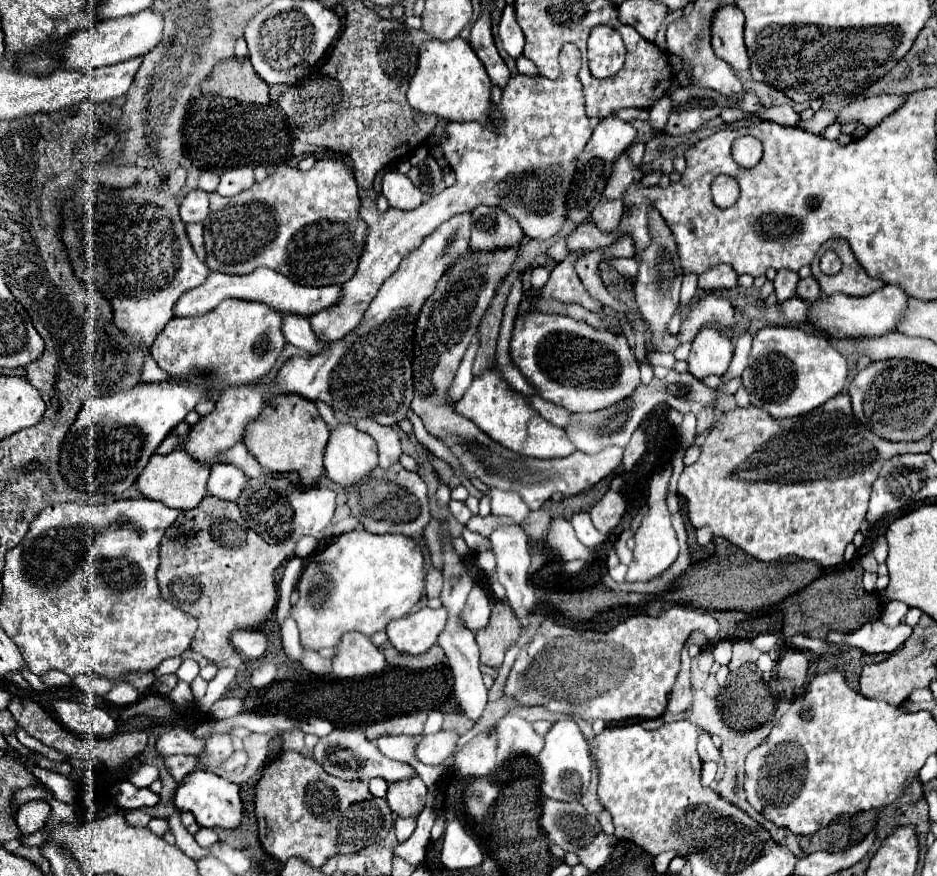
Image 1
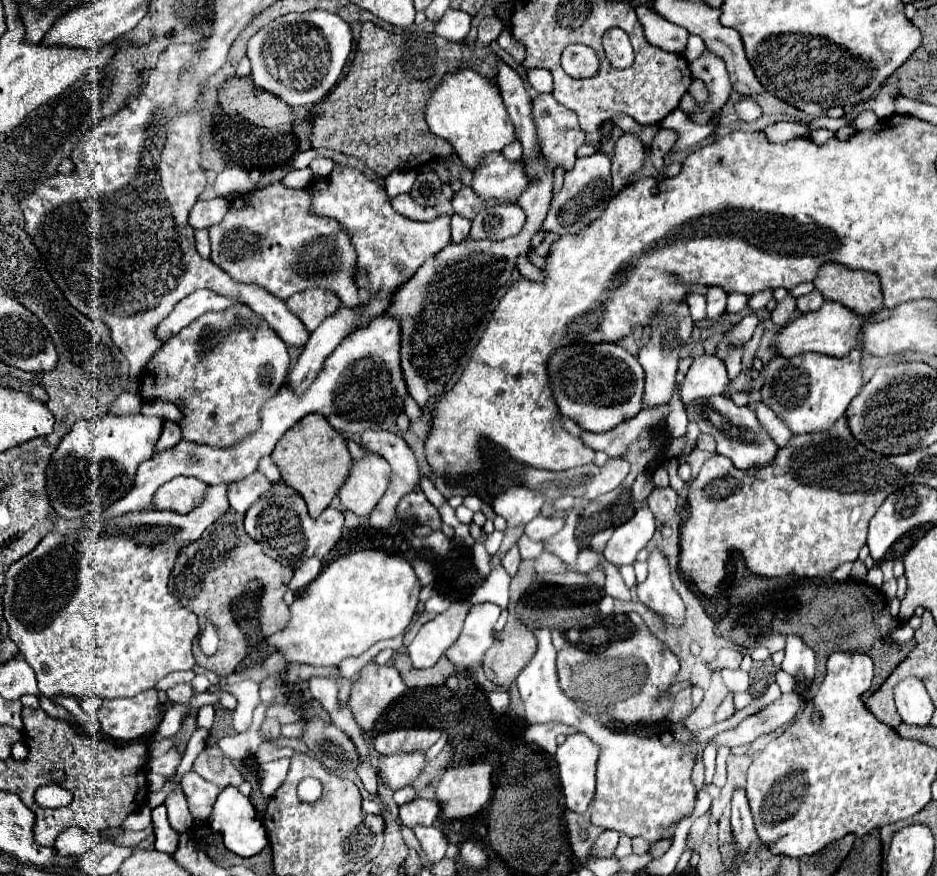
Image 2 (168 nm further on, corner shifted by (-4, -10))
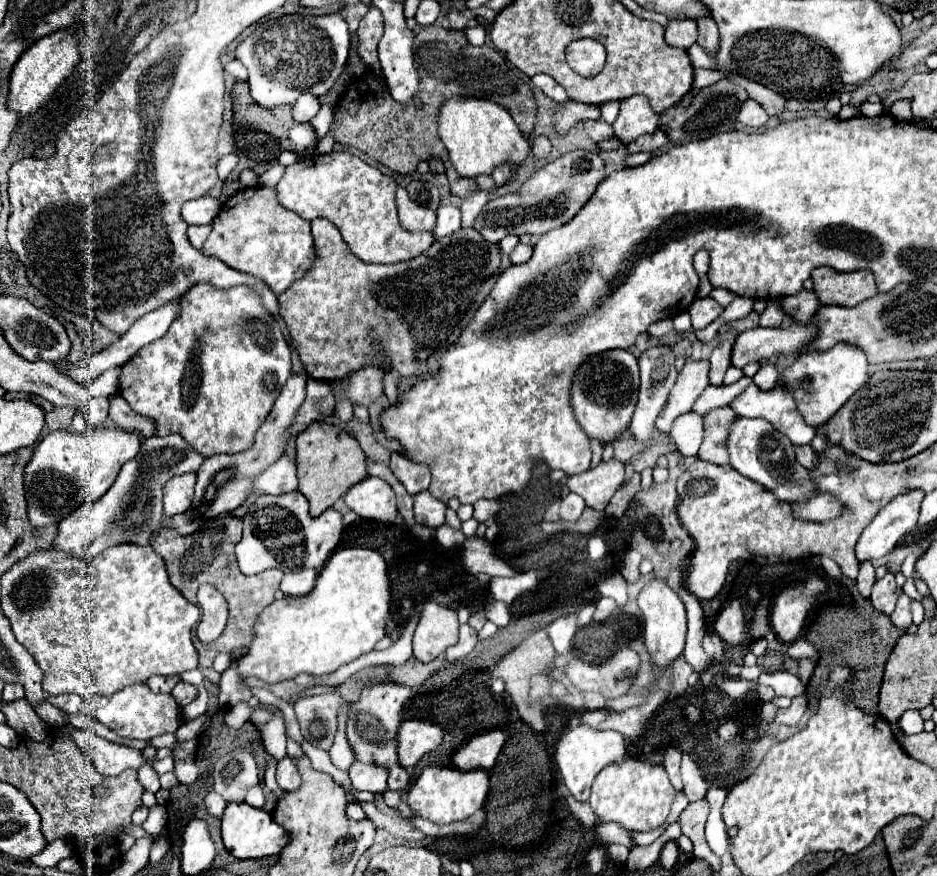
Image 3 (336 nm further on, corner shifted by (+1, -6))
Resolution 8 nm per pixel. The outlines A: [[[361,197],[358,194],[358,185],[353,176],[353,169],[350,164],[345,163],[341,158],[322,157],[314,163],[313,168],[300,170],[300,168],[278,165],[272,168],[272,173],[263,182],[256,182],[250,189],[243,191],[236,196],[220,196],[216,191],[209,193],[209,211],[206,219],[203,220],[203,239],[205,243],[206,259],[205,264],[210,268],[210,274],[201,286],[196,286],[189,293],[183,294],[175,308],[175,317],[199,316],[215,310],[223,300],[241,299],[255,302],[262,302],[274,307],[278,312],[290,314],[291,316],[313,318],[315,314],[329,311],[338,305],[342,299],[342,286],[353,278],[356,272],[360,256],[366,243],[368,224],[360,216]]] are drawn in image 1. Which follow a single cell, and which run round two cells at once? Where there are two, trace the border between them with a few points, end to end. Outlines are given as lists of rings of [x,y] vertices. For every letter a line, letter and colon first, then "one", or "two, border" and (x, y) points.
A: two, border (211, 271), (245, 274), (264, 266), (302, 285), (340, 285)

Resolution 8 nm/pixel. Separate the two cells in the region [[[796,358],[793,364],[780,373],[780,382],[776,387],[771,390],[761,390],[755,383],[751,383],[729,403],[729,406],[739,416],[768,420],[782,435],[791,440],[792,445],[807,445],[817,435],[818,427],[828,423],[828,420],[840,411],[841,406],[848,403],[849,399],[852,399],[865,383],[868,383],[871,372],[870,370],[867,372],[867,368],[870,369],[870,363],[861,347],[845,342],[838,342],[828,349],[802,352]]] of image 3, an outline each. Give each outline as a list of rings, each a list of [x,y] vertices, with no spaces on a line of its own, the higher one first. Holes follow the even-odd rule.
[[[838,342],[831,348],[810,350],[796,356],[796,360],[780,373],[778,387],[790,392],[795,399],[797,410],[801,417],[813,428],[828,423],[832,416],[840,411],[843,404],[848,403],[868,383],[871,372],[870,363],[862,348],[854,344]]]
[[[751,383],[746,390],[743,390],[739,396],[729,403],[729,406],[739,416],[768,420],[782,435],[791,440],[792,445],[807,445],[812,442],[818,433],[818,429],[808,426],[799,414],[793,395],[778,386],[773,387],[771,390],[761,390],[755,383]]]

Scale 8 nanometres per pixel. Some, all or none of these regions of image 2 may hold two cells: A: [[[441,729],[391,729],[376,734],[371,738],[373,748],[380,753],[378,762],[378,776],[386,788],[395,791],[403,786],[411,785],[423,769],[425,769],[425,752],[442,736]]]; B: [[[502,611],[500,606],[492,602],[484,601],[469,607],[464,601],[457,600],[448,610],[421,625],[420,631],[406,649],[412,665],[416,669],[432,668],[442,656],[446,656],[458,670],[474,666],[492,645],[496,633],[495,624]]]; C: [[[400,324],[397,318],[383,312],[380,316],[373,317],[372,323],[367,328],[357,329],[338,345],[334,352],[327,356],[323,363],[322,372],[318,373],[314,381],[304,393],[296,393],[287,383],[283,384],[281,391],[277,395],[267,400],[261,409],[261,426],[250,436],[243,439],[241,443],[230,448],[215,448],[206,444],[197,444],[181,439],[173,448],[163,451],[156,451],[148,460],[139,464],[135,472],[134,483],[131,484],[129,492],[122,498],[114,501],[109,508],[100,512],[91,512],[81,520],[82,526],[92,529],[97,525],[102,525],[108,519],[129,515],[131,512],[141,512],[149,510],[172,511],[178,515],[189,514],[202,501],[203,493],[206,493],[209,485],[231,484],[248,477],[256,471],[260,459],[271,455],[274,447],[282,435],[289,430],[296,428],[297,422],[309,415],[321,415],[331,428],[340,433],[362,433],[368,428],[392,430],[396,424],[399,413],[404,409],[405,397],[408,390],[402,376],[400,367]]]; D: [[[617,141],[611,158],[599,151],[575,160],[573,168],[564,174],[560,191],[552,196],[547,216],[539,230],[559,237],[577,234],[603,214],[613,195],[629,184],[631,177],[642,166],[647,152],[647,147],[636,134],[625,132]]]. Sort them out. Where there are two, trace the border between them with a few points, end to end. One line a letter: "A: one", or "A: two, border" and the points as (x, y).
A: two, border (424, 753), (410, 751), (381, 755)
B: two, border (469, 607), (460, 633), (444, 652), (445, 655)
C: two, border (209, 484), (193, 476), (176, 475), (157, 488), (152, 499), (155, 508)
D: two, border (611, 158), (610, 175), (612, 178), (612, 191), (614, 193)

